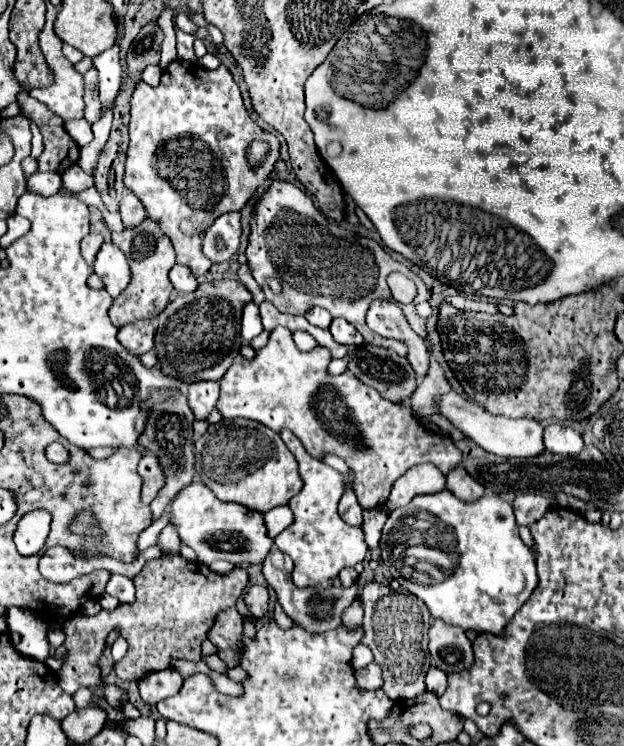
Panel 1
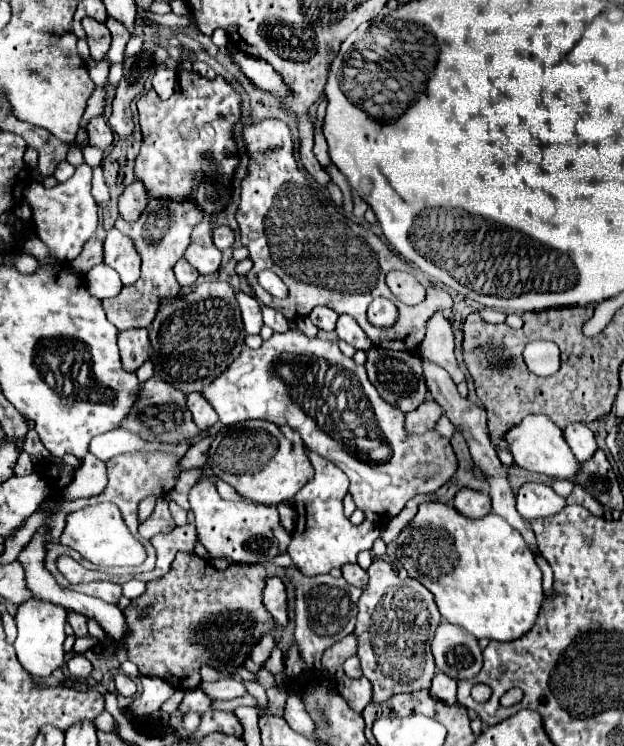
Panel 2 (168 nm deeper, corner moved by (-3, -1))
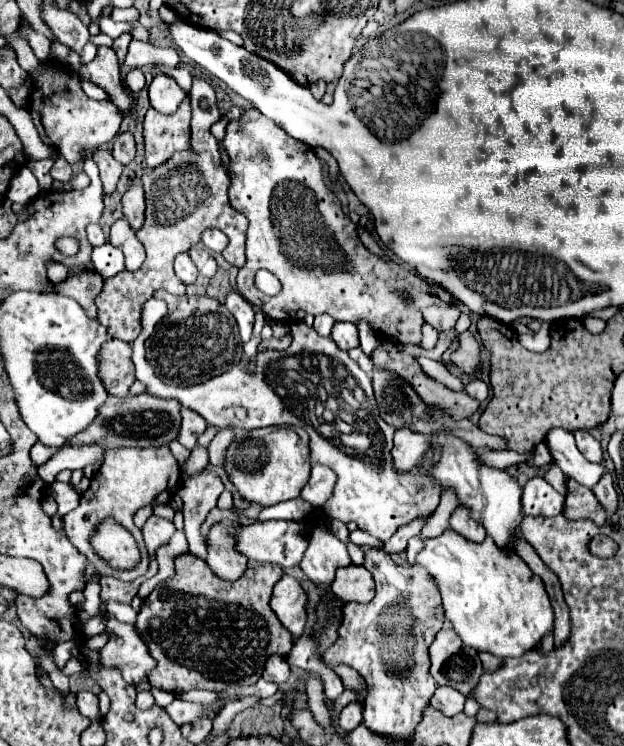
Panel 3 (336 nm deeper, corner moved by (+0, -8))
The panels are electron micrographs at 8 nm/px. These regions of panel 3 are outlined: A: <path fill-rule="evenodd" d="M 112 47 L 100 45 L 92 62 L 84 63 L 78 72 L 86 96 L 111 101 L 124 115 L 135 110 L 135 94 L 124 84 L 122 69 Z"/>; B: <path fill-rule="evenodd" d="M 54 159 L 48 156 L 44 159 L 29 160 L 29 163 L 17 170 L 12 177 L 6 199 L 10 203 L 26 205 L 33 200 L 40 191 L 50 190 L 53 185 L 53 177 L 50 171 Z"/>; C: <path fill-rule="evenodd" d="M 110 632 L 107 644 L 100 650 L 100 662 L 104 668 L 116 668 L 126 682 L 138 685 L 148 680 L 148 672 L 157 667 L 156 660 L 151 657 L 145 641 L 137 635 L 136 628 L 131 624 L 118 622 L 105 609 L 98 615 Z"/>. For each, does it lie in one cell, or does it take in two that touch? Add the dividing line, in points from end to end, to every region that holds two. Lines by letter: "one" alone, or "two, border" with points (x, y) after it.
A: two, border (80, 79), (88, 78), (97, 83), (107, 93), (109, 100)
B: two, border (27, 164), (36, 178), (40, 190)
C: one

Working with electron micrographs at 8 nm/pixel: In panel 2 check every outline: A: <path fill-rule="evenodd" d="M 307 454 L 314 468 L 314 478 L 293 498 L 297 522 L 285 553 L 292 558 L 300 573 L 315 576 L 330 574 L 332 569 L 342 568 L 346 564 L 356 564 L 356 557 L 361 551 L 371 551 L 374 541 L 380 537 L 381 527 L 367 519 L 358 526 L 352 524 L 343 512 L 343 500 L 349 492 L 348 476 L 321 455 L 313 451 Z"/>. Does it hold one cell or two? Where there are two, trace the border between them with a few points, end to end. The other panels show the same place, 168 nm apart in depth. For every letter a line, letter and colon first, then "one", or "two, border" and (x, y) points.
A: one

